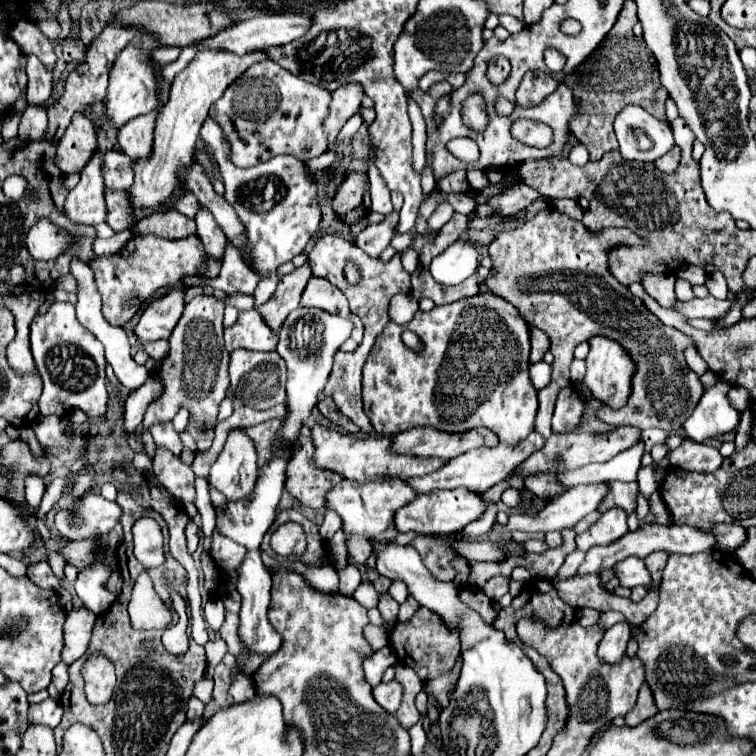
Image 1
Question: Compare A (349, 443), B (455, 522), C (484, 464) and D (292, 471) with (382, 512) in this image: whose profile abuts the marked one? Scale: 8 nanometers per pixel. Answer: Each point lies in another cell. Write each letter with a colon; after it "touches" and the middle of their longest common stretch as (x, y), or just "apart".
A: touches (376, 478)
B: touches (401, 507)
C: touches (412, 487)
D: touches (330, 490)

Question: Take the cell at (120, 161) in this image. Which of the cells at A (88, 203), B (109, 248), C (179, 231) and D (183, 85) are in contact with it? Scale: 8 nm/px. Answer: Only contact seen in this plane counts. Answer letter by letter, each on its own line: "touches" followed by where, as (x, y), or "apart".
A: touches (101, 171)
B: apart
C: apart
D: touches (133, 177)

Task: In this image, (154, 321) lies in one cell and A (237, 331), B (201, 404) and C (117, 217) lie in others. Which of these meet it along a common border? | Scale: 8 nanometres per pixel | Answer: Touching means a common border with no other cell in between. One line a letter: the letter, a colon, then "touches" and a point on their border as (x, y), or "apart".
A: apart
B: touches (179, 318)
C: apart

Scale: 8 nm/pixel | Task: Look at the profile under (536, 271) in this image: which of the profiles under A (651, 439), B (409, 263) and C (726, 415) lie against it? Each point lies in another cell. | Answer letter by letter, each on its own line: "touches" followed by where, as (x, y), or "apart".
A: touches (657, 428)
B: apart
C: touches (694, 408)

